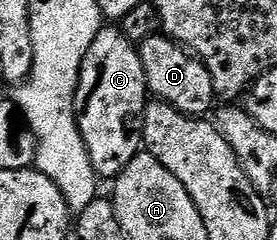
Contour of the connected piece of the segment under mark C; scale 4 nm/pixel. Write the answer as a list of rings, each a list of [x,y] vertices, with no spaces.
[[[119,26],[101,27],[94,42],[90,42],[90,50],[86,50],[84,55],[74,102],[78,130],[82,136],[82,142],[86,144],[86,150],[97,177],[119,176],[120,172],[126,170],[126,166],[130,166],[133,158],[140,153],[144,143],[144,111],[149,102],[150,93],[146,74],[142,70],[139,47],[126,38],[126,34]]]

